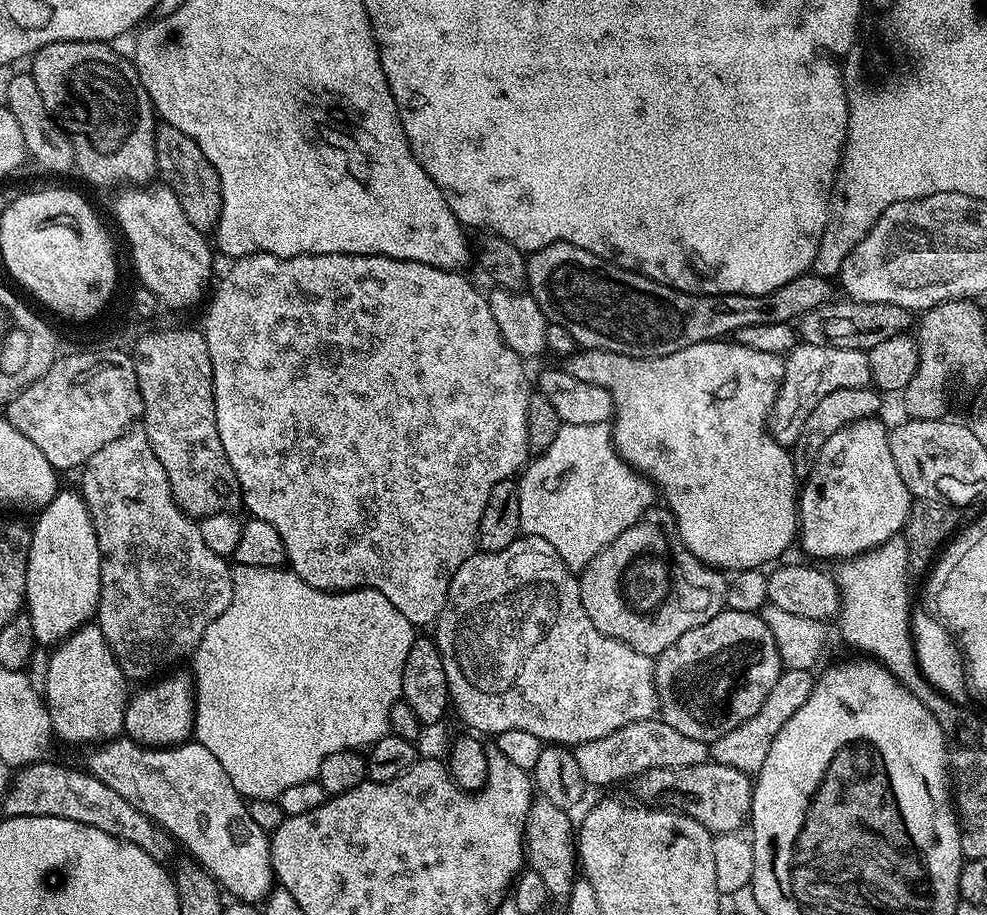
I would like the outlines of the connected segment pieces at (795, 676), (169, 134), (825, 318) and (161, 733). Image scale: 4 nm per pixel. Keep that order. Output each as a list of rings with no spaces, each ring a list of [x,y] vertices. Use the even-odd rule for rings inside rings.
[[[784,668],[774,690],[770,690],[770,694],[766,694],[766,702],[762,702],[762,706],[758,706],[758,714],[754,714],[754,718],[742,722],[742,726],[734,726],[734,730],[730,730],[730,734],[722,734],[722,738],[711,741],[711,759],[722,766],[734,766],[734,770],[742,770],[749,774],[759,772],[762,762],[766,762],[766,754],[770,754],[770,745],[774,742],[774,738],[778,738],[778,730],[782,730],[782,726],[786,726],[786,722],[790,722],[790,718],[796,713],[798,706],[802,706],[802,702],[806,702],[806,698],[810,698],[813,683],[814,676],[809,669]]]
[[[160,122],[156,126],[154,154],[159,179],[164,179],[161,180],[163,187],[170,189],[178,198],[186,218],[190,218],[190,226],[202,233],[211,233],[220,217],[220,179],[206,154],[202,154],[198,142],[182,134],[182,130]]]
[[[840,298],[810,310],[798,321],[798,332],[803,343],[827,348],[862,348],[878,346],[886,338],[907,333],[909,309],[893,304],[859,304],[856,300]]]
[[[187,675],[168,676],[149,683],[140,693],[133,695],[126,706],[124,732],[127,739],[149,746],[183,744],[193,735],[196,723],[196,693]],[[160,680],[160,681],[159,681]],[[152,684],[152,685],[151,685]]]

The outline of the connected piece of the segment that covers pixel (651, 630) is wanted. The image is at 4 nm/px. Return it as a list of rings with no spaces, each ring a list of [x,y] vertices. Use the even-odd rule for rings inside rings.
[[[653,506],[640,515],[640,520],[634,522],[630,530],[622,530],[610,546],[603,548],[582,569],[578,579],[582,606],[590,622],[594,622],[602,634],[655,658],[678,642],[686,630],[694,630],[694,626],[702,626],[702,622],[710,622],[710,618],[725,611],[729,581],[724,576],[723,571],[704,564],[684,545],[676,520],[667,507]]]

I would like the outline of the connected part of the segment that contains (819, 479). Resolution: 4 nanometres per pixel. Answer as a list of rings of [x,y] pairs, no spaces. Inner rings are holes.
[[[880,418],[856,420],[850,426],[838,430],[838,434],[834,434],[834,438],[830,438],[830,442],[826,442],[826,446],[822,446],[822,450],[816,456],[798,492],[798,544],[801,544],[813,556],[813,558],[811,557],[813,561],[824,562],[820,560],[832,560],[835,556],[837,556],[835,560],[840,562],[849,560],[853,556],[862,555],[864,552],[878,547],[892,537],[899,537],[901,535],[904,524],[908,521],[908,512],[913,506],[914,497],[908,491],[906,482],[902,482],[902,474],[898,474],[898,466],[894,466],[894,458],[890,455],[890,446],[888,445],[888,434],[889,429],[887,427],[884,428],[884,424],[880,421]]]

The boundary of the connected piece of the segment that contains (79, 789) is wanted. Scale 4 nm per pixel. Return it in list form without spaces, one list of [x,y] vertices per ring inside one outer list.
[[[46,763],[26,764],[15,773],[8,789],[8,795],[2,800],[5,817],[49,816],[50,818],[70,818],[70,822],[82,822],[86,826],[94,826],[94,830],[102,830],[102,834],[110,834],[122,842],[130,842],[134,846],[146,850],[146,854],[150,854],[150,858],[168,862],[172,856],[174,841],[160,825],[155,824],[146,814],[142,814],[142,810],[138,810],[130,802],[126,802],[126,798],[122,798],[122,794],[110,790],[110,786],[106,786],[106,782],[94,778],[91,772],[87,770],[78,772],[74,768],[59,768],[56,764]]]

